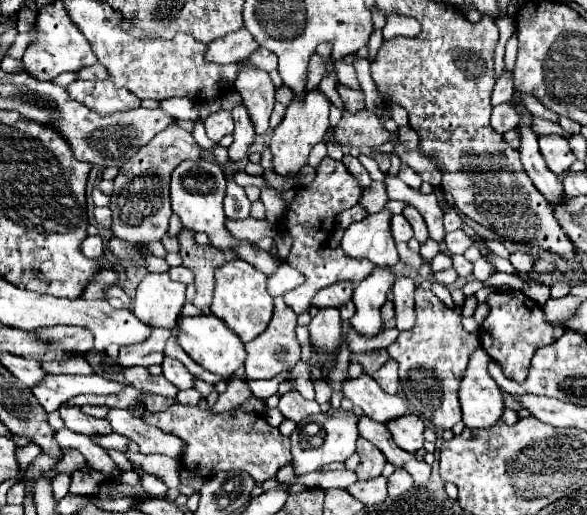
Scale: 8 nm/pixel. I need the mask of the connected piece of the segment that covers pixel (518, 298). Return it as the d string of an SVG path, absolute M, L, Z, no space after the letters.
M509 291L509 293L491 293L487 297L487 303L491 305L491 311L483 325L479 327L479 339L481 347L489 353L491 359L495 359L503 373L517 381L523 383L527 379L531 359L539 347L545 347L549 343L555 343L563 335L563 327L549 325L543 319L543 313L537 303L533 303L529 297L525 297L521 291Z

